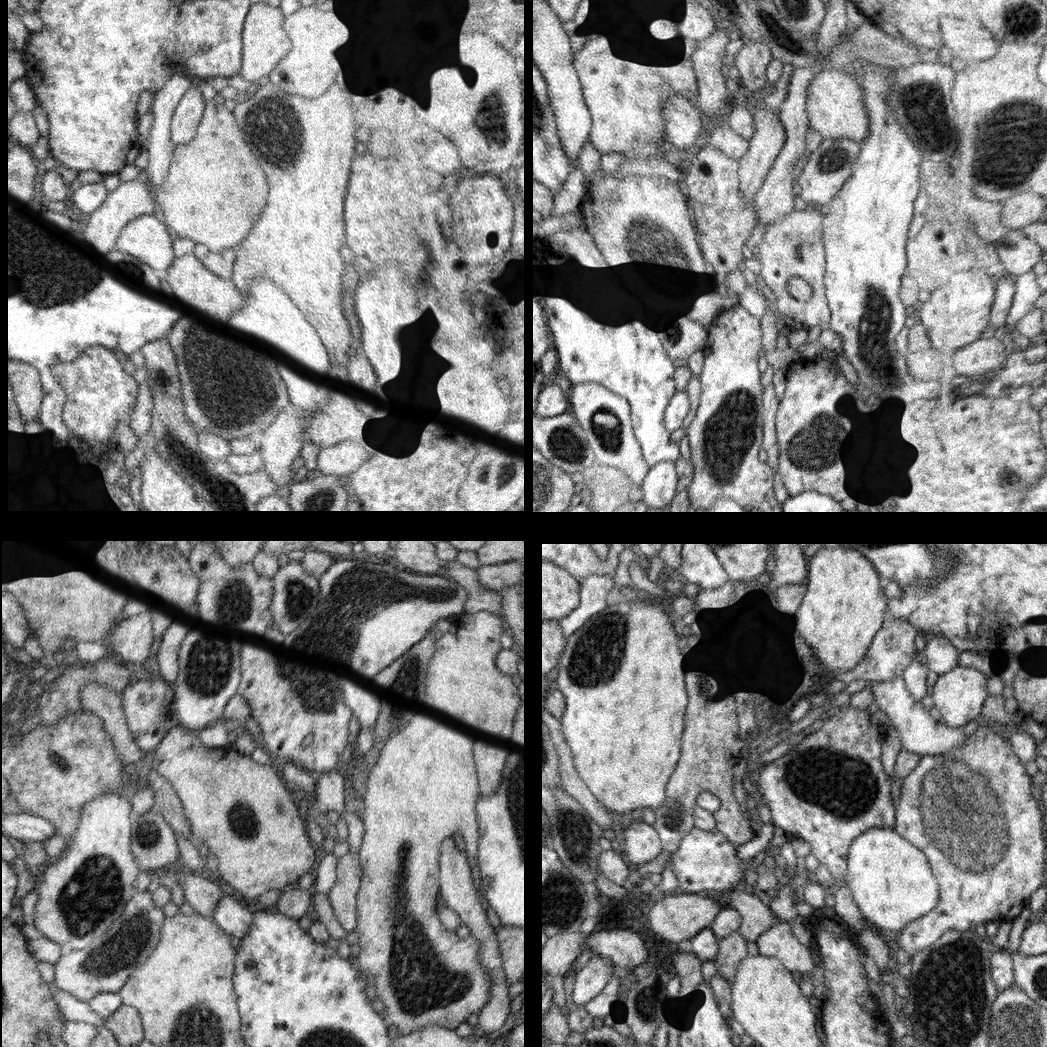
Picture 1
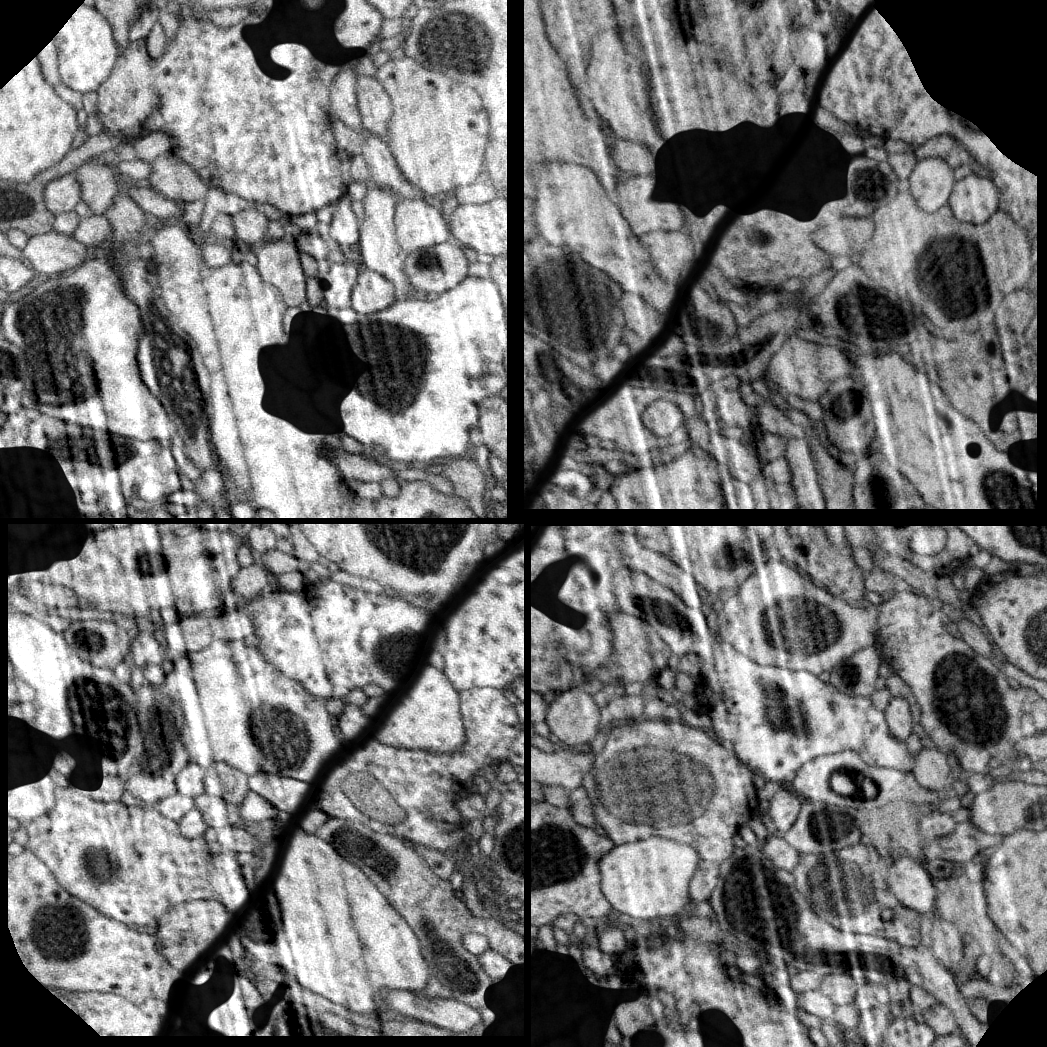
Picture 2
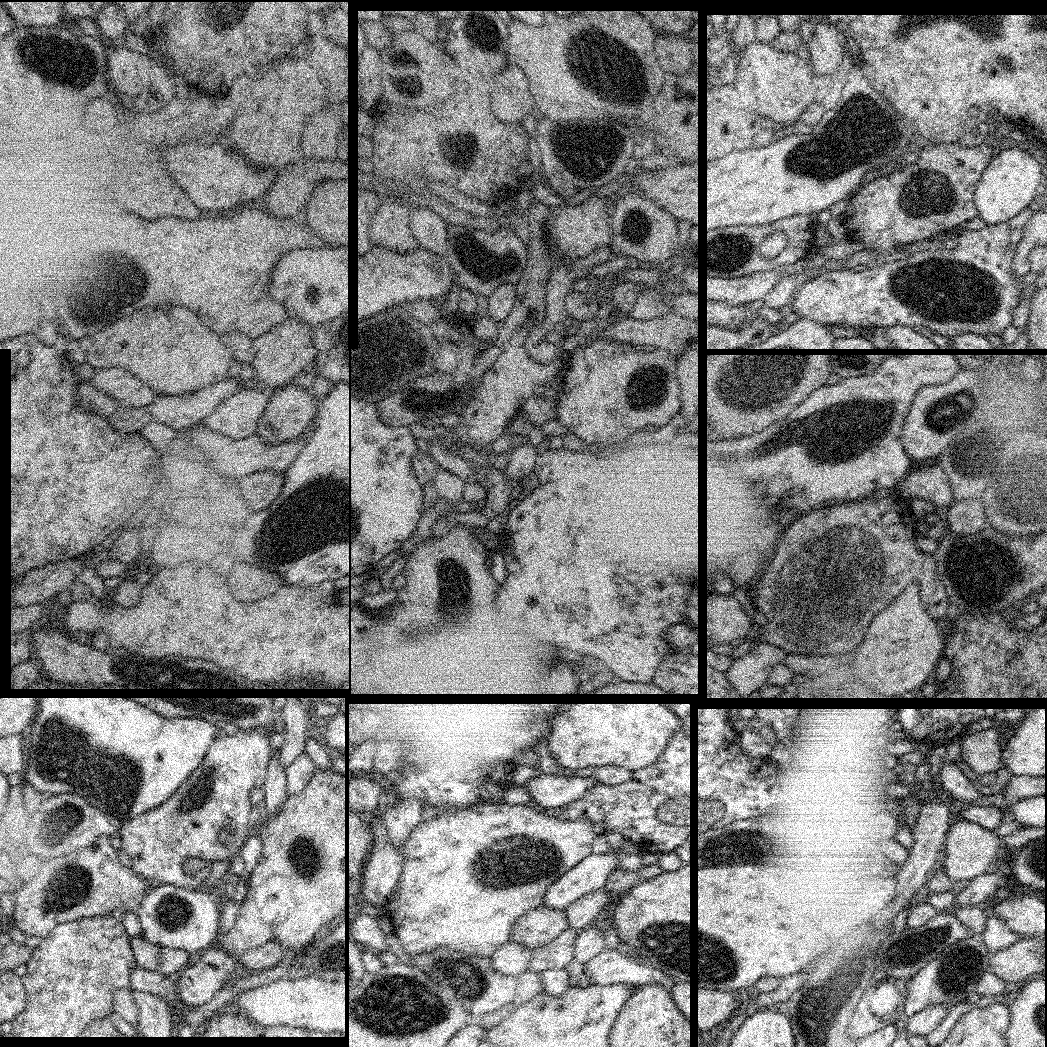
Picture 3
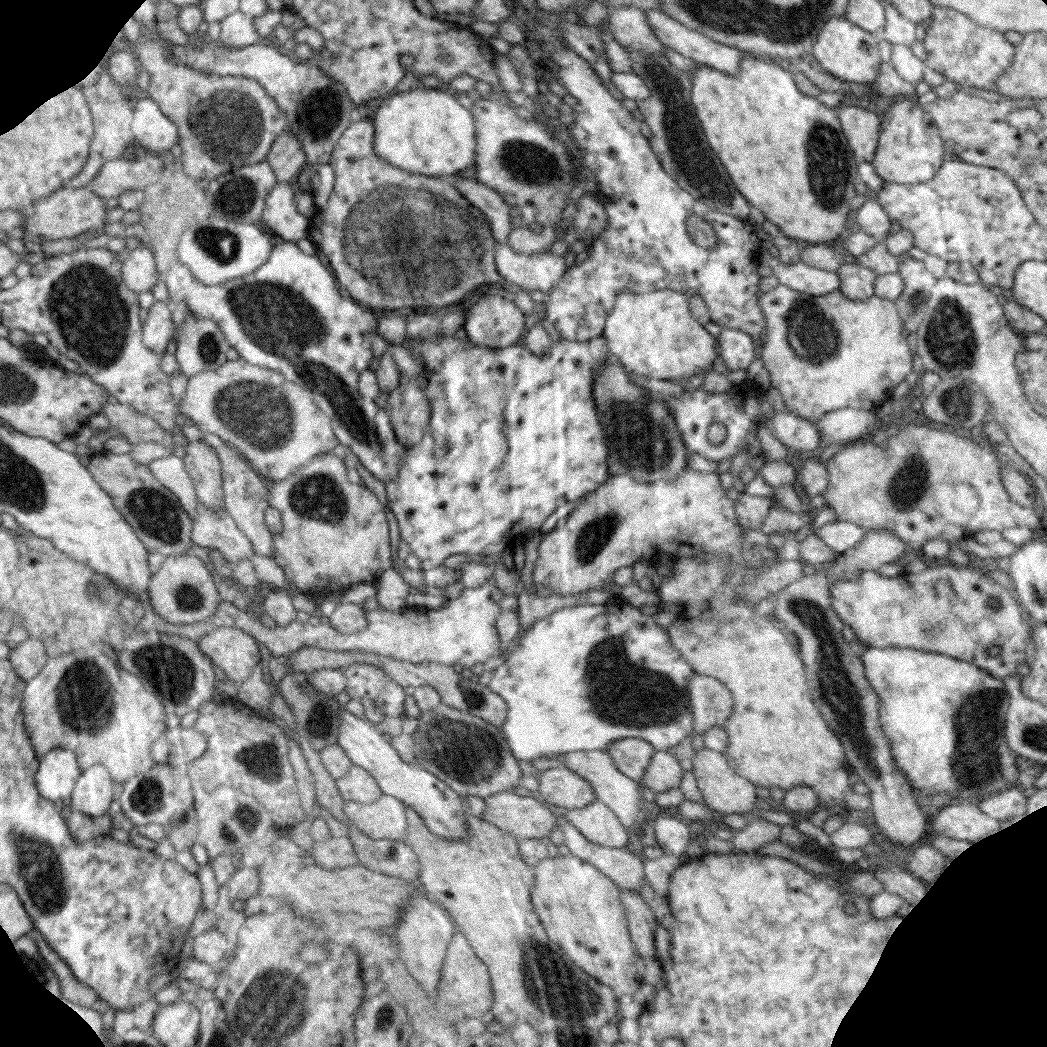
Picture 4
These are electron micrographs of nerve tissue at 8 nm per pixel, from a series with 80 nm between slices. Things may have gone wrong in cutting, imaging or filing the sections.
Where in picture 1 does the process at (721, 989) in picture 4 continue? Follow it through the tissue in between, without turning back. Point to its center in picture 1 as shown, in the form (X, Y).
(126, 39)

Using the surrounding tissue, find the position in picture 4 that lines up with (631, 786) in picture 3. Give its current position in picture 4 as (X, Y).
(706, 289)

